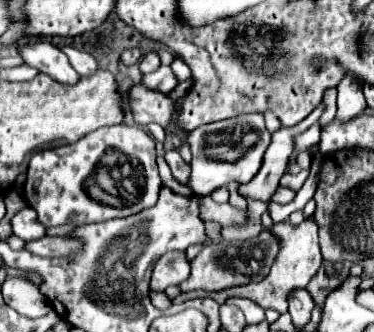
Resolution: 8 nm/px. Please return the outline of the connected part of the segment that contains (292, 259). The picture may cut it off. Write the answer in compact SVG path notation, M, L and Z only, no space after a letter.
M314 217L304 219L300 225L292 225L288 221L282 223L274 223L268 229L280 243L280 251L278 251L278 259L274 261L270 273L266 279L262 279L260 283L248 283L248 285L238 285L238 287L230 287L224 291L214 291L214 293L200 293L200 291L190 291L190 293L180 293L178 299L174 299L174 303L182 303L186 299L194 299L194 297L212 297L218 305L222 305L228 297L234 295L242 295L246 299L252 299L254 303L258 303L264 309L274 309L278 313L286 313L288 311L288 303L286 303L286 295L296 289L296 287L306 287L308 281L316 275L316 271L322 265L322 255L320 255L320 247L318 247L318 225L314 223Z

